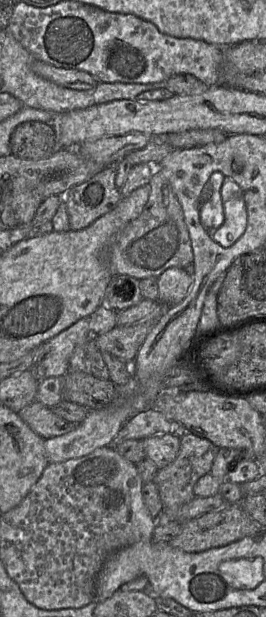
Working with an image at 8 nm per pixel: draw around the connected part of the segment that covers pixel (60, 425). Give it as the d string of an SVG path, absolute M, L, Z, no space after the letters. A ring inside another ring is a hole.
M37 401L27 405L17 414L31 430L44 440L67 434L77 425L59 417L51 408Z

